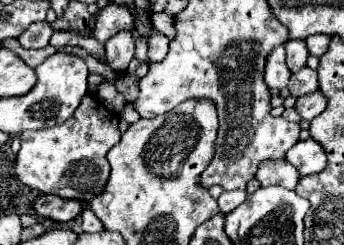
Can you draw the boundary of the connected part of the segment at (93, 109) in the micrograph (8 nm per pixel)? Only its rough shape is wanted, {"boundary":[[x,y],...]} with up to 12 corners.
{"boundary":[[86,94],[20,134],[18,180],[82,204],[108,182],[118,114]]}

